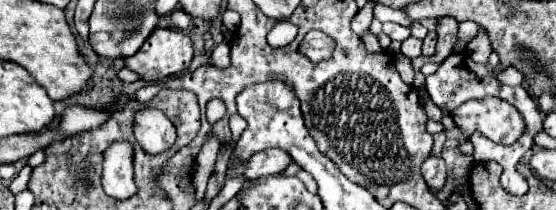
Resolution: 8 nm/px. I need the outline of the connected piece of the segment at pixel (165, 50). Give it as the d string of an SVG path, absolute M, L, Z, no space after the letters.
M155 29L143 47L125 59L125 67L137 71L141 79L155 83L189 69L193 59L191 39L181 31Z

